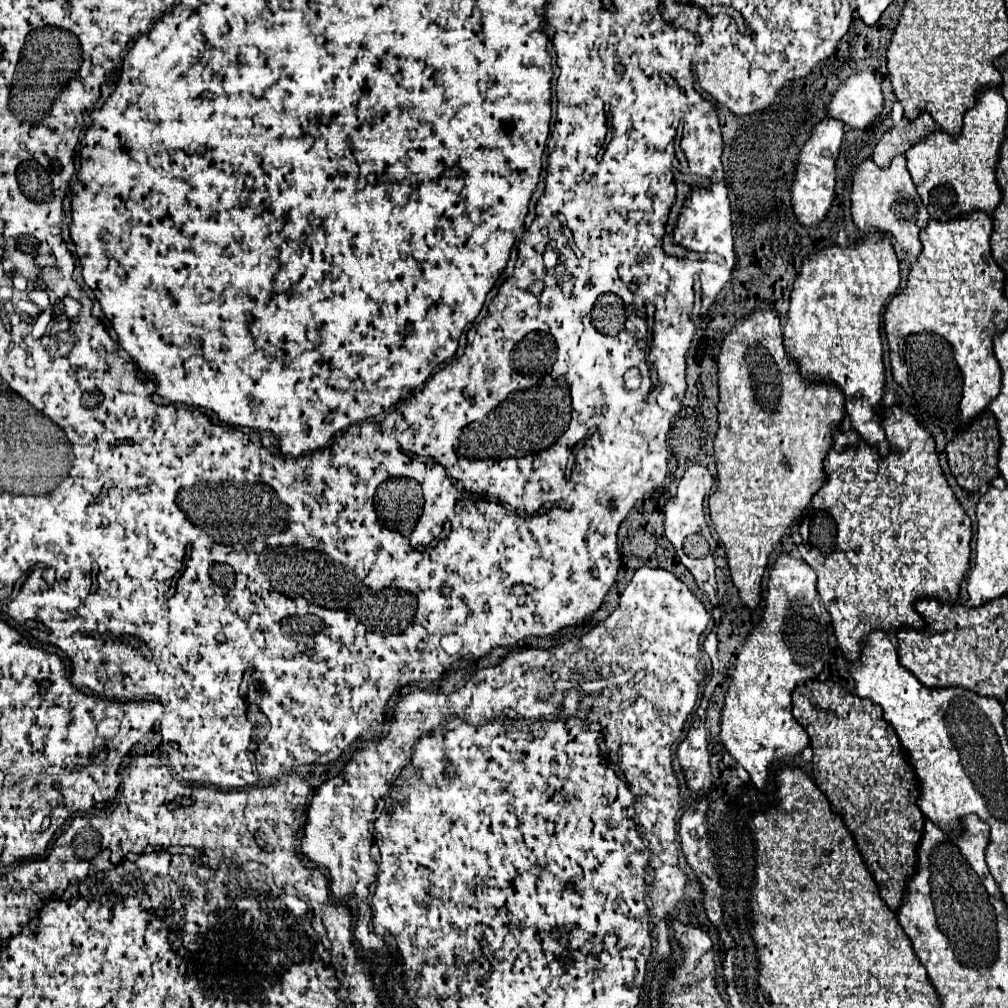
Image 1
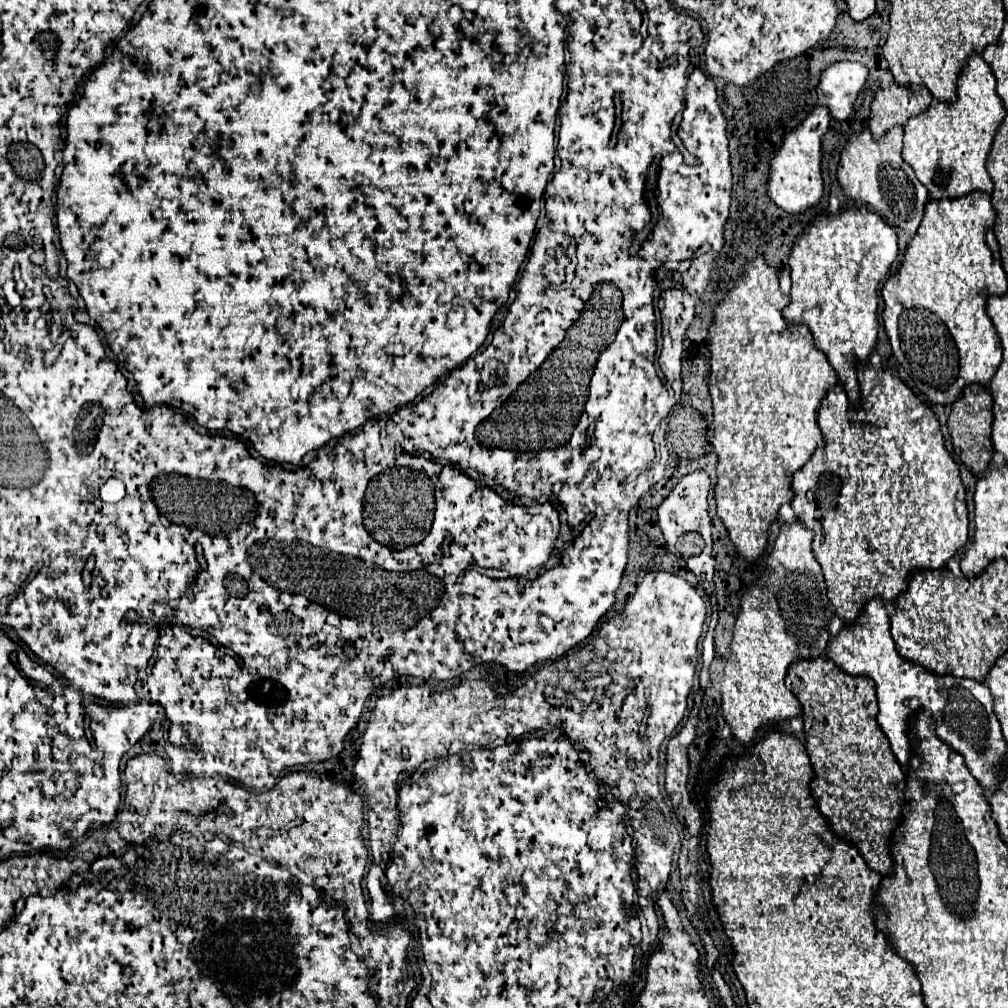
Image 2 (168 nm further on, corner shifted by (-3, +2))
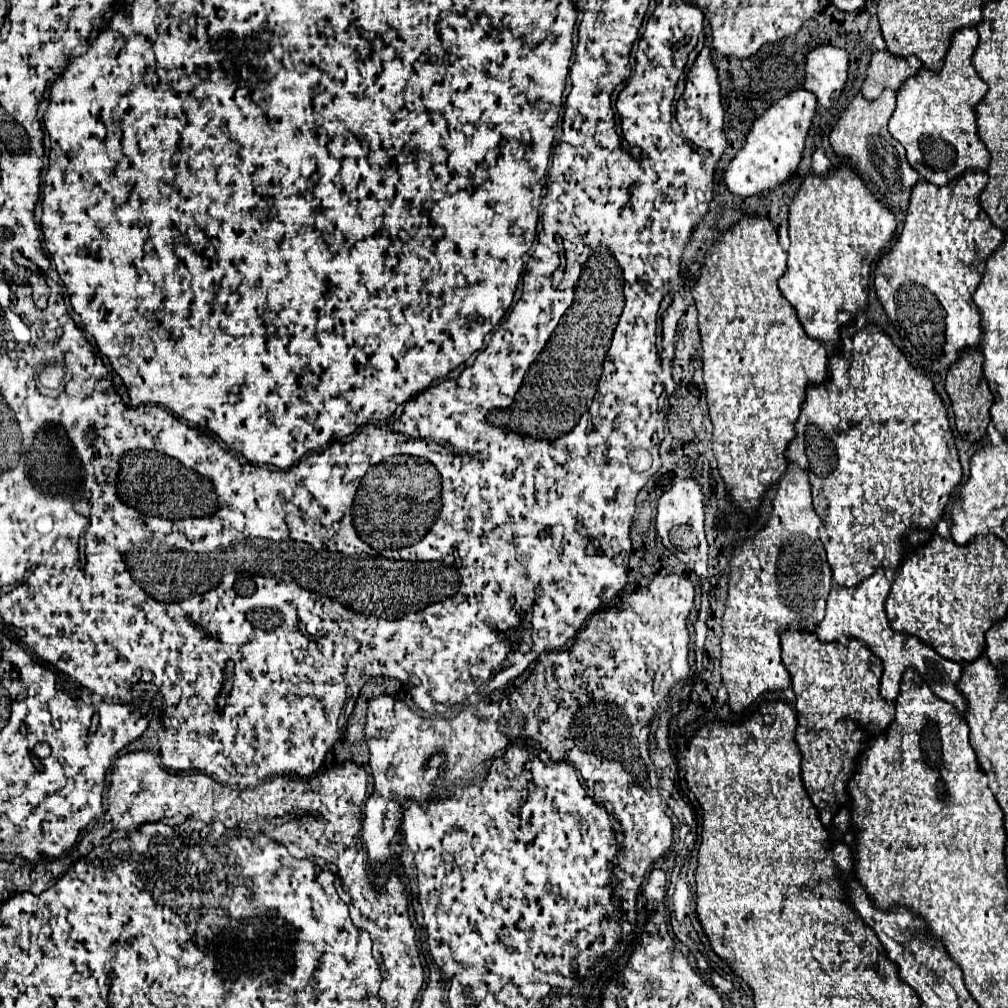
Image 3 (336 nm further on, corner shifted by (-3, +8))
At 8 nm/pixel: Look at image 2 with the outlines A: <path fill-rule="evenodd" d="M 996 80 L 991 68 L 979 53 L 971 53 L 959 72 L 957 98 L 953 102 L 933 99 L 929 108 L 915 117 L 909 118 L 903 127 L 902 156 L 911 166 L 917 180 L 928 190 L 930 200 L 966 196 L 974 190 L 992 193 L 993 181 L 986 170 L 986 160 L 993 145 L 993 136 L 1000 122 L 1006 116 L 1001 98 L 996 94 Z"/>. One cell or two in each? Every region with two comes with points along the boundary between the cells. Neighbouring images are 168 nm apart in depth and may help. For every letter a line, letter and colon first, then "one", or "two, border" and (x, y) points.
A: one

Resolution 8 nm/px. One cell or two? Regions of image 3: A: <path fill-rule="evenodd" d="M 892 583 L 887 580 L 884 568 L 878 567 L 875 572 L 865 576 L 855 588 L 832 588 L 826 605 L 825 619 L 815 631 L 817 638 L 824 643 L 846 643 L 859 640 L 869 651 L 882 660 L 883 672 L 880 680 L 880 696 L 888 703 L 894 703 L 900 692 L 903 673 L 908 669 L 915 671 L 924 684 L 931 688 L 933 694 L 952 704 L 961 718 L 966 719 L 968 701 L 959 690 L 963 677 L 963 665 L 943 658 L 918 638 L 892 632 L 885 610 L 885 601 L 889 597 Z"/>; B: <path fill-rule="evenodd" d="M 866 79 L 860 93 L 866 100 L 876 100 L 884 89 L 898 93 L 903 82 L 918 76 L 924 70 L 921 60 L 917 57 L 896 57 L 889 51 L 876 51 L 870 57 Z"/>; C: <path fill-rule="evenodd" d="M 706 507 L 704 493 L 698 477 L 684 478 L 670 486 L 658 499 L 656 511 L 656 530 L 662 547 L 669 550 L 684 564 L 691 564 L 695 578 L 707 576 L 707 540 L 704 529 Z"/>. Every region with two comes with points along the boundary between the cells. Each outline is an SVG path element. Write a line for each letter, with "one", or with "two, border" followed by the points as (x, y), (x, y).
A: one
B: one
C: one

